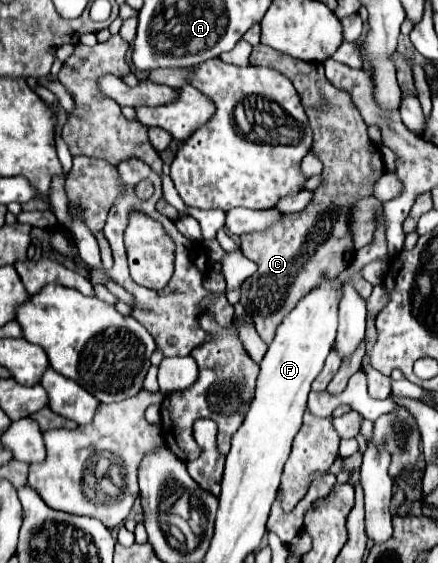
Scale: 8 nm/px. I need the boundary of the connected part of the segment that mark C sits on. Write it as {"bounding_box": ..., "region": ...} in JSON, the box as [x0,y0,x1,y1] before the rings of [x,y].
{"bounding_box":[239,46,385,344],"region":[[[255,46],[251,52],[251,64],[253,66],[269,66],[273,70],[279,70],[285,74],[293,86],[297,88],[303,108],[309,116],[311,128],[313,128],[313,154],[321,158],[323,162],[323,186],[315,192],[313,202],[297,214],[287,214],[283,222],[271,226],[265,232],[251,232],[241,236],[241,252],[257,264],[257,272],[247,278],[241,284],[241,298],[239,302],[243,304],[245,312],[251,314],[255,328],[265,344],[269,344],[275,338],[275,330],[281,324],[281,320],[295,308],[295,304],[301,300],[303,294],[307,294],[313,286],[317,286],[323,278],[337,278],[353,260],[353,242],[351,242],[351,232],[349,232],[349,212],[351,206],[365,196],[371,196],[373,184],[385,174],[385,164],[379,154],[379,148],[369,140],[367,136],[367,124],[361,118],[357,106],[353,106],[353,100],[349,98],[349,92],[337,90],[331,86],[331,82],[325,78],[323,64],[321,62],[301,62],[299,58],[289,58],[269,46]]]}

